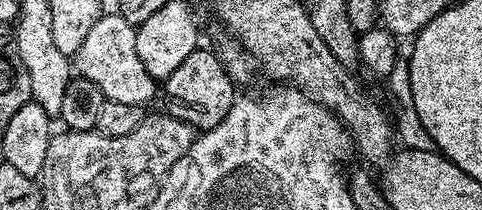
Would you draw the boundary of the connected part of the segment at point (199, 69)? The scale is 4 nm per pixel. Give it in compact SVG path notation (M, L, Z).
M199 46L191 54L187 54L187 59L175 69L175 74L171 74L163 82L163 96L165 92L164 111L170 116L179 118L187 122L195 130L204 130L219 126L223 118L227 118L227 110L231 110L235 99L235 85L233 80L227 74L227 70L219 62L216 51L205 49L205 46Z

